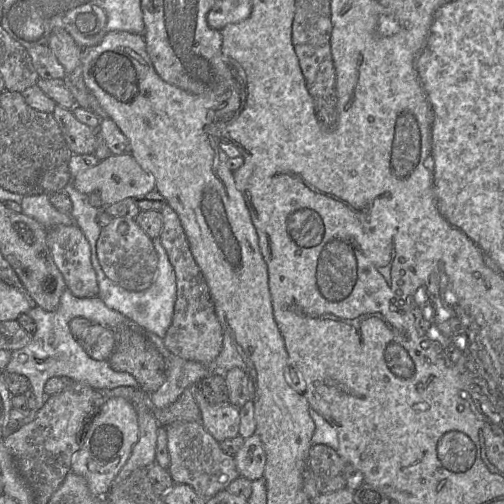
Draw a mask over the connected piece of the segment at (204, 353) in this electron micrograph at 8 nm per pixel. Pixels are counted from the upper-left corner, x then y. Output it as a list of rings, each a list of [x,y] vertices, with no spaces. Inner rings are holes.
[[[166,203],[161,210],[163,227],[159,236],[176,276],[176,301],[172,322],[163,338],[172,355],[211,365],[222,349],[223,333],[208,285],[190,250],[177,213]]]

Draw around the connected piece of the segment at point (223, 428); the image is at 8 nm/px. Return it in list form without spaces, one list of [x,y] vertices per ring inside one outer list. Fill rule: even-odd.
[[[198,386],[190,387],[200,409],[201,423],[208,433],[219,443],[239,435],[239,409],[231,404],[213,406],[203,397]]]

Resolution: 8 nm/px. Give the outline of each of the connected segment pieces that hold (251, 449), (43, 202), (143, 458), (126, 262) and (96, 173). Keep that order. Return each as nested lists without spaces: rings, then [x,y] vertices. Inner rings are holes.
[[[256,433],[245,439],[233,458],[241,477],[247,478],[250,481],[263,477],[266,454],[261,439]]]
[[[47,193],[23,195],[21,207],[24,214],[36,219],[46,229],[57,225],[75,224],[70,213],[62,213],[51,204]]]
[[[136,408],[139,438],[132,447],[130,457],[118,473],[115,482],[126,479],[133,471],[147,468],[155,462],[157,430],[159,424],[148,408]]]
[[[115,217],[102,228],[96,244],[97,256],[104,274],[128,291],[148,289],[157,274],[158,255],[152,239],[142,230],[135,219]]]
[[[130,153],[111,155],[97,165],[78,173],[72,178],[71,183],[83,194],[98,194],[105,207],[127,198],[136,199],[156,190],[155,178],[143,170]]]

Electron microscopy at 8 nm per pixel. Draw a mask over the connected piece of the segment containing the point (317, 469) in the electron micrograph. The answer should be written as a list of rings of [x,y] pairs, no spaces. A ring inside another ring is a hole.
[[[313,444],[308,453],[307,464],[320,494],[346,487],[346,464],[337,450],[325,444]]]

